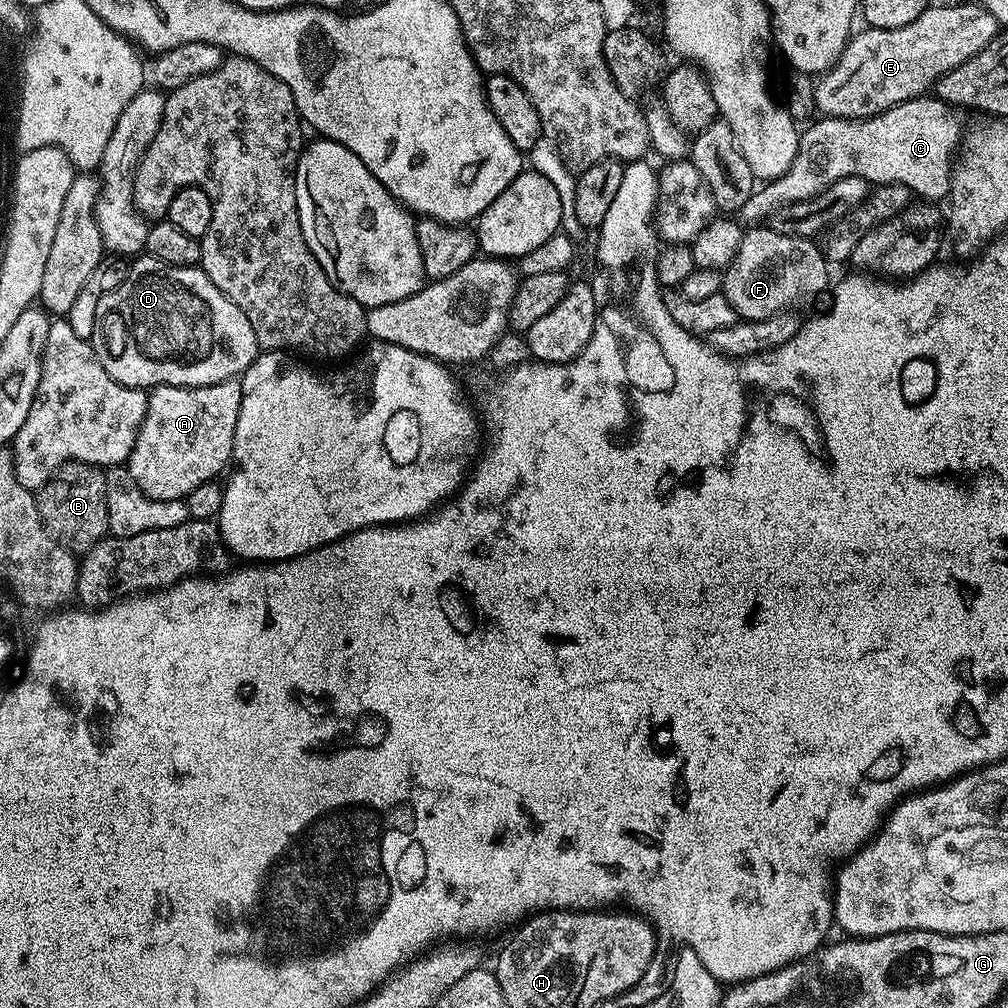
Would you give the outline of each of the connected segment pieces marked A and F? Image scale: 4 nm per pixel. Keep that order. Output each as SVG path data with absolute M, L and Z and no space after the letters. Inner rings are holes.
M239 379L223 380L222 382L214 382L207 384L201 388L179 388L173 384L160 384L157 388L148 392L148 405L146 406L146 414L142 426L136 435L136 441L132 447L132 453L127 458L126 467L130 478L138 486L138 490L142 490L144 496L149 496L155 500L184 500L190 494L190 490L194 490L194 486L202 486L206 482L216 480L219 472L224 467L229 467L232 459L232 447L234 446L234 430L238 426L238 410L242 406L242 386Z
M752 226L745 231L742 246L738 246L728 267L723 269L722 295L728 299L740 320L765 320L791 309L796 306L792 304L799 300L808 300L811 296L818 295L828 284L828 271L830 265L824 259L821 245L815 239L775 232L770 226Z

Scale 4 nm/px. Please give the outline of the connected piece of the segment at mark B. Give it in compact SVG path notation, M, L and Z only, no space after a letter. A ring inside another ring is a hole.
M69 462L59 473L45 482L36 496L36 505L45 528L56 537L58 543L67 547L73 554L83 554L91 550L95 544L109 535L106 518L106 482L104 472L95 464L77 464Z

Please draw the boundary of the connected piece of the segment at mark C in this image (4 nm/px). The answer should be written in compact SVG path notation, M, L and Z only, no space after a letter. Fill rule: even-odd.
M925 94L863 120L825 116L818 118L820 120L800 132L798 152L786 174L755 189L740 211L741 219L743 217L750 224L765 221L776 209L810 200L844 177L860 177L869 184L904 184L917 197L930 202L943 201L948 195L948 189L952 187L954 151L962 138L962 130L958 128L956 116L952 112L955 111L943 100L937 100L935 95Z

